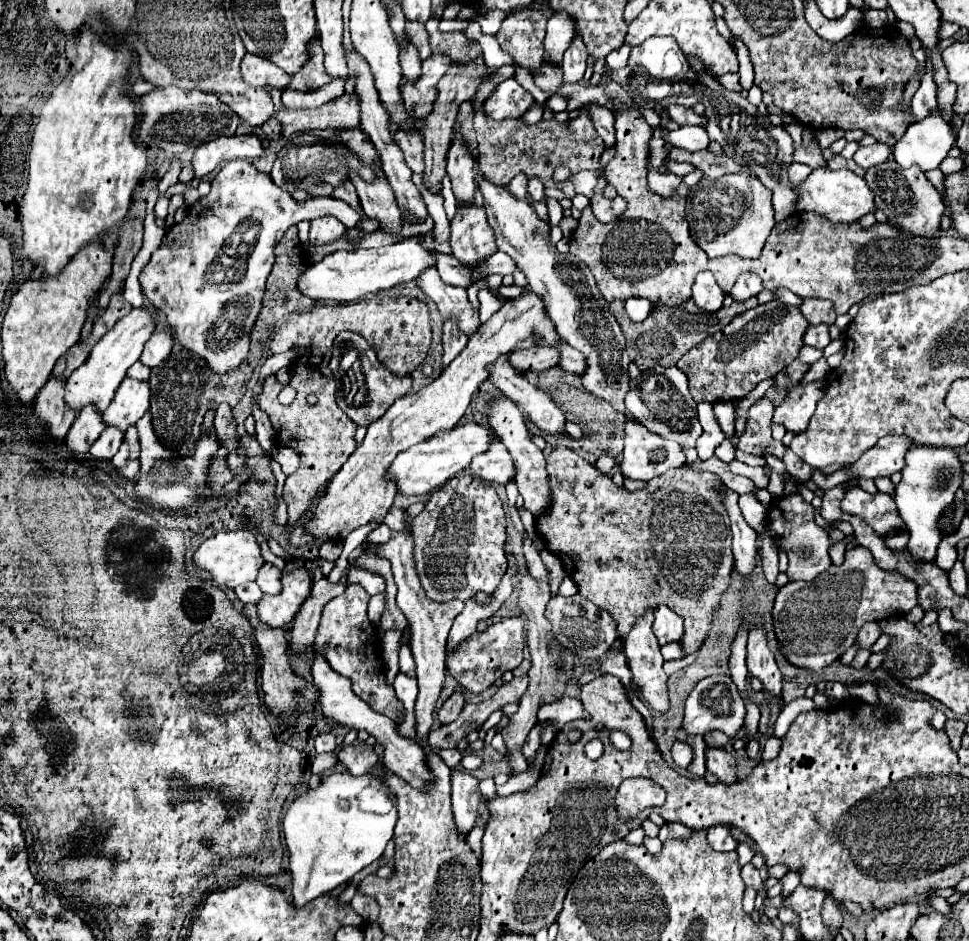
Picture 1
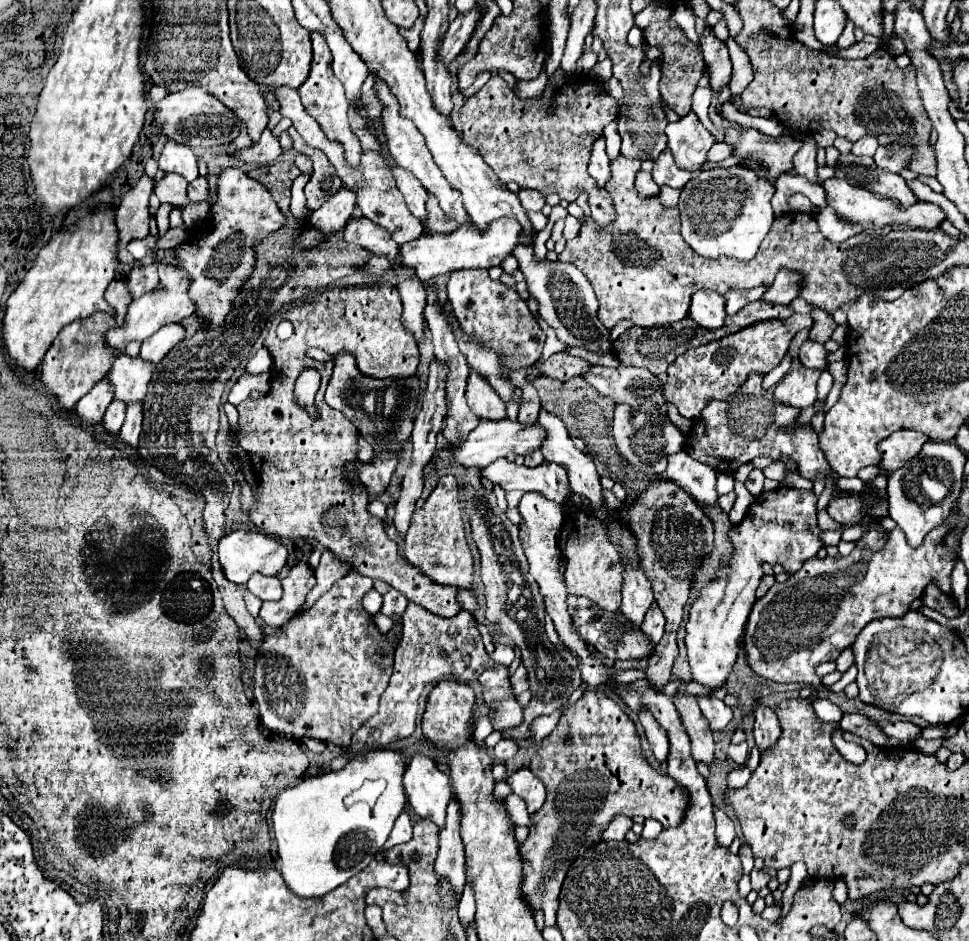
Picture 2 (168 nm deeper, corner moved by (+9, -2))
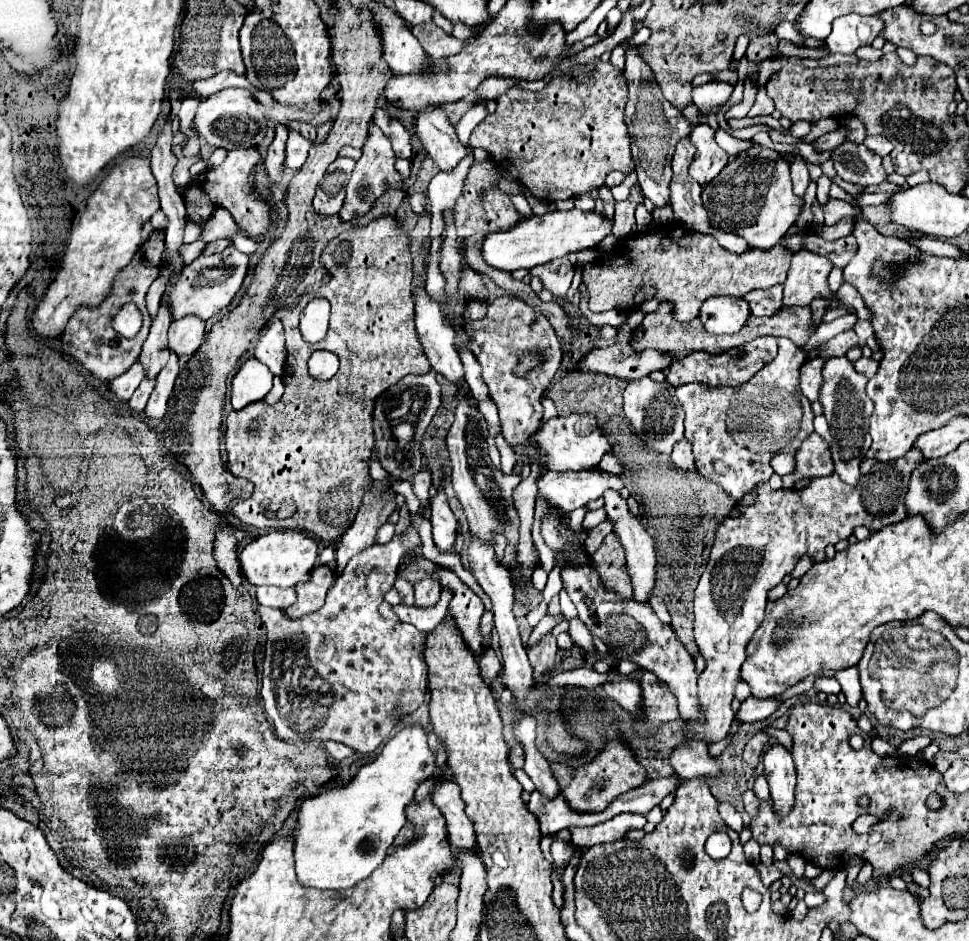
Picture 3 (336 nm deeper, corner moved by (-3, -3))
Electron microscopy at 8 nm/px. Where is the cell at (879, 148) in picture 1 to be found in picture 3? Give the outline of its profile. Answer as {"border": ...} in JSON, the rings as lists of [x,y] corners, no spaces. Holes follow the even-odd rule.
{"border":[[[866,136],[866,140],[864,140],[864,146],[868,148],[868,150],[872,150],[872,152],[876,152],[878,156],[888,156],[890,152],[892,152],[892,142],[890,140],[886,140],[884,136]]]}

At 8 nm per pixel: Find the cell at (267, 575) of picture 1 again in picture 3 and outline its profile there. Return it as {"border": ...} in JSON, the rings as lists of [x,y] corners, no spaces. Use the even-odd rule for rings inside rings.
{"border":[[[260,586],[256,588],[256,600],[264,606],[272,608],[286,608],[296,602],[294,588],[272,588],[272,586]]]}

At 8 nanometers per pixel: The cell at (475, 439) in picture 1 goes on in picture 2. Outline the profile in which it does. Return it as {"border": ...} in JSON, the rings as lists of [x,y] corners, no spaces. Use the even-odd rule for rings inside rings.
{"border":[[[502,419],[502,421],[482,421],[474,431],[472,435],[468,435],[468,443],[464,443],[464,447],[456,447],[456,451],[452,449],[444,449],[436,461],[436,467],[442,469],[442,467],[448,467],[448,465],[462,465],[462,467],[470,467],[470,465],[476,465],[480,469],[488,467],[492,461],[500,459],[500,457],[506,457],[508,453],[514,453],[514,455],[530,455],[534,453],[536,449],[542,447],[546,439],[546,429],[540,427],[538,423],[534,425],[522,425],[518,421],[510,421],[510,419]]]}

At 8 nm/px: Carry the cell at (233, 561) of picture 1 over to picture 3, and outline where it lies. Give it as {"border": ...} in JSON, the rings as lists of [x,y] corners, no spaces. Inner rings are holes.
{"border":[[[272,530],[270,534],[264,534],[244,546],[244,550],[240,552],[240,568],[244,572],[244,578],[252,586],[270,584],[288,588],[296,586],[298,582],[310,580],[308,576],[316,562],[316,556],[318,556],[318,544],[314,542],[314,538],[294,530]]]}

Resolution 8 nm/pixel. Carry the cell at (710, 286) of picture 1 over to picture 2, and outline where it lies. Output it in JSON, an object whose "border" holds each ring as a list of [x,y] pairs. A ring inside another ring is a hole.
{"border":[[[696,291],[696,295],[692,295],[690,319],[694,319],[700,327],[708,331],[720,329],[726,317],[724,305],[726,299],[722,295],[716,295],[714,291]]]}

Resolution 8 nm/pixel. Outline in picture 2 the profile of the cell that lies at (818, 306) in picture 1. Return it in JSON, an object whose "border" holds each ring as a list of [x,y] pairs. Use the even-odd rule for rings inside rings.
{"border":[[[814,309],[812,311],[812,317],[816,319],[812,331],[810,331],[810,339],[816,341],[816,343],[826,343],[832,335],[832,331],[836,329],[836,323],[832,319],[832,315],[828,315],[826,311],[822,309]]]}

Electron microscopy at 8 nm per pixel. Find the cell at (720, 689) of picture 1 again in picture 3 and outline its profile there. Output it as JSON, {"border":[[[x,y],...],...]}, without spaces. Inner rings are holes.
{"border":[[[754,696],[746,698],[736,712],[736,722],[756,722],[768,718],[778,708],[776,700],[756,700]]]}

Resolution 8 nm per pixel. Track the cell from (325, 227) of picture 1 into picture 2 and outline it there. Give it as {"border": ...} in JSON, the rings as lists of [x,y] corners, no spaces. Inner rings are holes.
{"border":[[[342,185],[320,209],[312,213],[310,223],[322,229],[324,233],[338,231],[348,223],[354,205],[356,205],[356,193],[348,185]]]}

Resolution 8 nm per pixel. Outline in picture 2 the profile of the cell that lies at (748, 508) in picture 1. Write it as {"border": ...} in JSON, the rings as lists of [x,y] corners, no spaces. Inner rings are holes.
{"border":[[[719,473],[717,476],[716,490],[718,494],[724,495],[734,490],[734,477],[730,473]]]}

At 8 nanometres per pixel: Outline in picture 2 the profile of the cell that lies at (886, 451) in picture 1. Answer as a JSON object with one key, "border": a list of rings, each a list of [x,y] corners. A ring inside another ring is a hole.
{"border":[[[894,431],[888,439],[884,439],[884,443],[880,443],[880,467],[888,467],[888,471],[900,469],[906,461],[920,453],[922,445],[928,439],[930,437],[920,431]]]}

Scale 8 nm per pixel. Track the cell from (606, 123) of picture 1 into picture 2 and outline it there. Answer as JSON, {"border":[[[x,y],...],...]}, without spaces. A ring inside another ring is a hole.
{"border":[[[600,137],[596,143],[594,143],[594,149],[592,149],[592,161],[590,161],[590,175],[596,179],[598,187],[604,187],[610,179],[610,159],[606,155],[606,149],[604,149],[604,137]]]}

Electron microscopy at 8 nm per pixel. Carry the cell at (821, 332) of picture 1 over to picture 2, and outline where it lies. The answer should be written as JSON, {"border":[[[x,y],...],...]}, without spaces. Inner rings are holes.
{"border":[[[806,341],[802,347],[800,347],[800,363],[808,369],[818,369],[818,371],[826,371],[828,369],[828,351],[824,349],[824,345],[820,343],[812,343],[812,341]]]}

